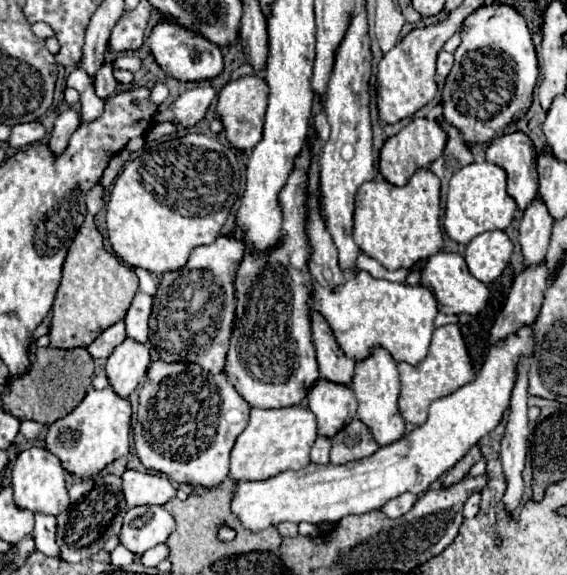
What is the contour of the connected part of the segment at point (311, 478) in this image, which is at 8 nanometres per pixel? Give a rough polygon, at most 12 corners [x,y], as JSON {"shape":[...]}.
{"shape":[[532,326],[368,458],[236,482],[244,530],[338,522],[424,494],[498,426]]}

